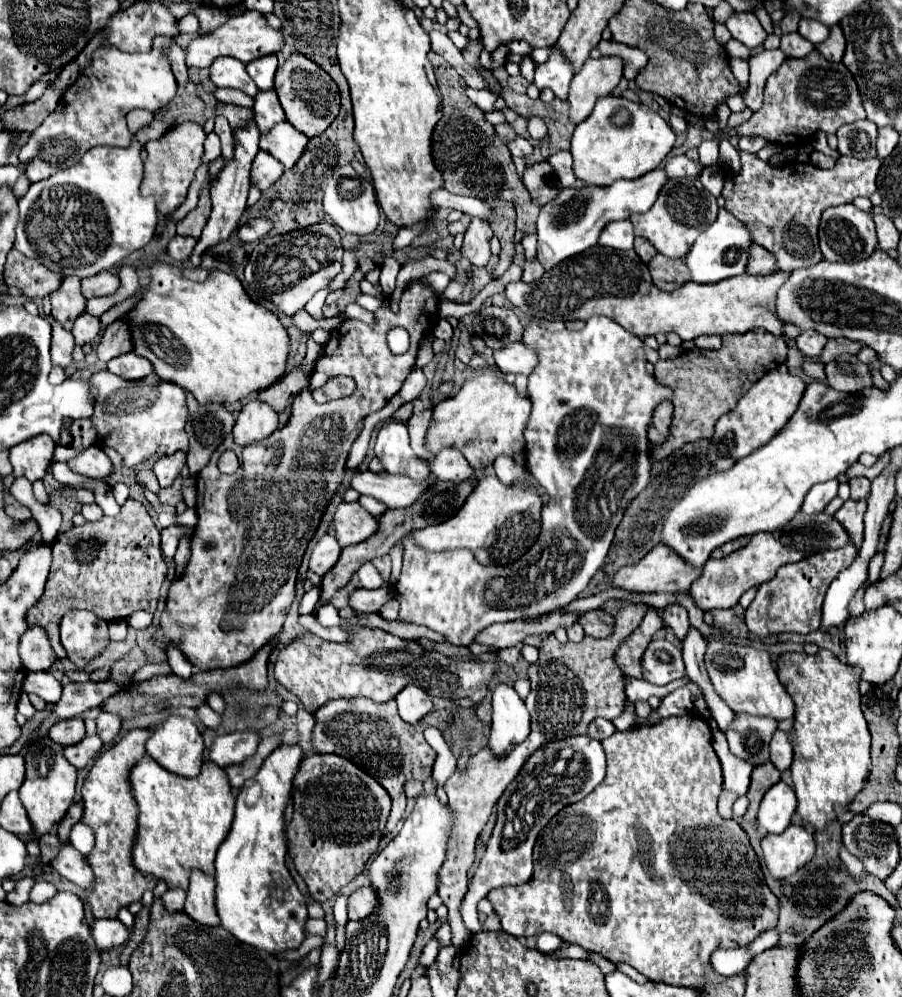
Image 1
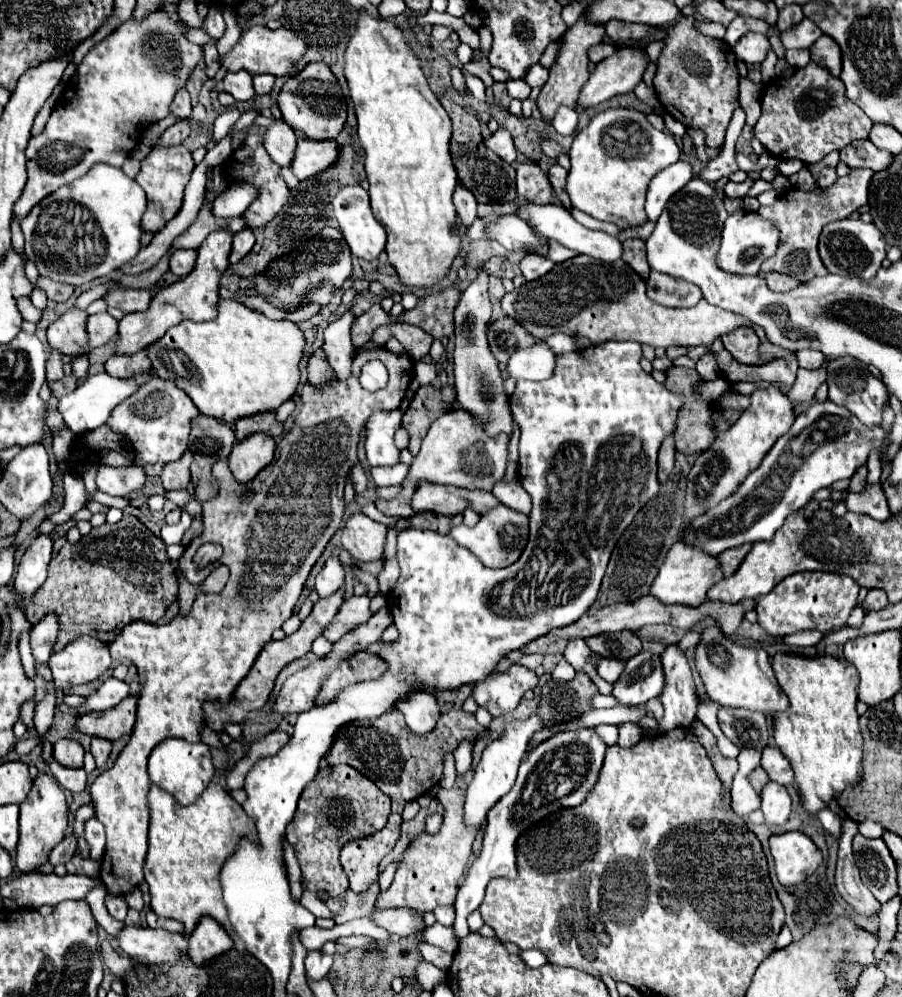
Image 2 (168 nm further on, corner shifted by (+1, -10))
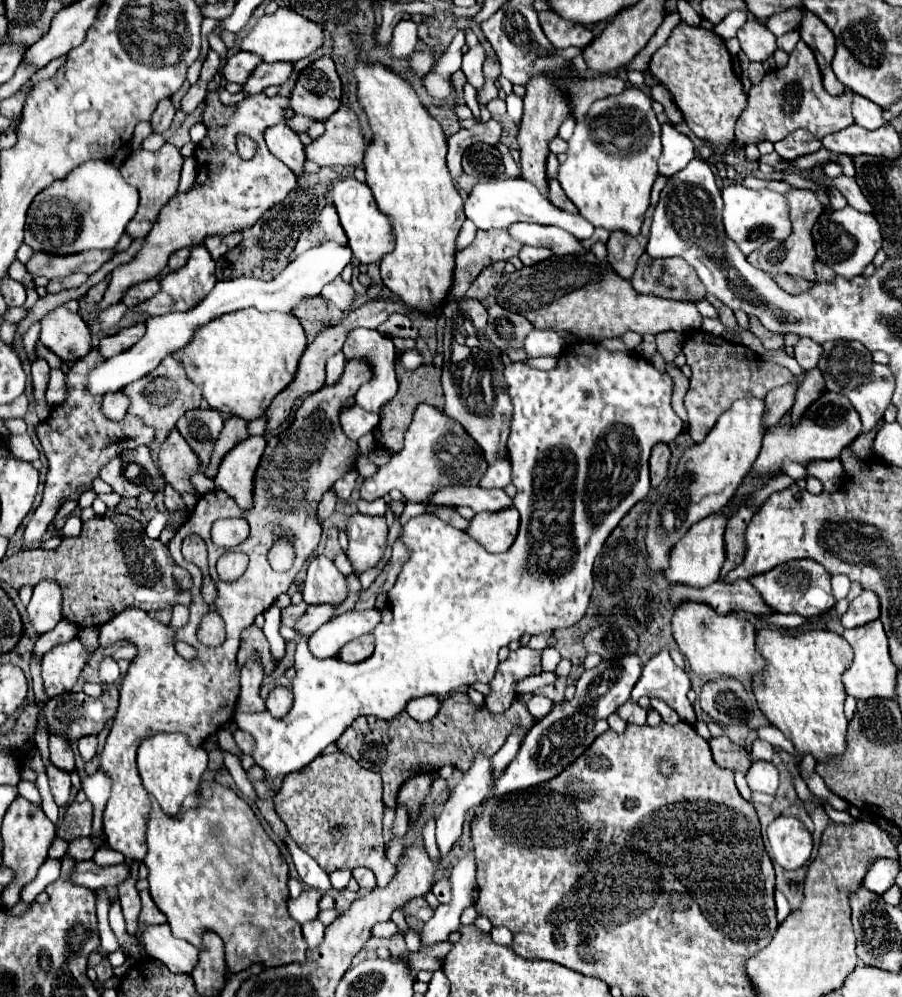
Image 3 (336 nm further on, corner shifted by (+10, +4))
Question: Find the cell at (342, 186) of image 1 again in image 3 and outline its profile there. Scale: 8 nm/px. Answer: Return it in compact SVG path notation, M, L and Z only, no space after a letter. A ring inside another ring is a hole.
M354 177L338 181L332 189L332 203L334 203L338 217L340 217L340 223L346 231L348 247L352 249L354 257L358 257L364 265L380 261L380 257L386 255L394 247L394 235L390 229L390 221L382 211L378 211L376 201L372 197L372 191L366 183L360 183Z

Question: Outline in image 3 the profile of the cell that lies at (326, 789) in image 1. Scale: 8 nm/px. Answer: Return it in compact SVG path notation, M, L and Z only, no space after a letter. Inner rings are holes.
M342 751L320 755L306 769L286 775L280 791L274 795L274 809L286 823L296 845L316 859L326 873L368 867L376 873L378 885L386 885L394 877L396 869L386 859L382 841L382 779L350 755ZM334 825L348 825L348 843L332 843L330 829Z

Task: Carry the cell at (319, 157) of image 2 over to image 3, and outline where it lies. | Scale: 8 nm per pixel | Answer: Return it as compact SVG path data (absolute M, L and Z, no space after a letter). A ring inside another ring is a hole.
M340 107L326 121L324 135L312 139L312 143L306 145L306 159L314 161L320 167L358 167L362 165L364 149L366 143L354 111Z

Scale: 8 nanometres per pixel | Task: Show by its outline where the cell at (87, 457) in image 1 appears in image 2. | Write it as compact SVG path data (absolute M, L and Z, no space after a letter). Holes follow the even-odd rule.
M131 463L127 467L101 465L97 471L97 489L115 497L131 497L133 493L141 491L145 481L147 475L137 463Z

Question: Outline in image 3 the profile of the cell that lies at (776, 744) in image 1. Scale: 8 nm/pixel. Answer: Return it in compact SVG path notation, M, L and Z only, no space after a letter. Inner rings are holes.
M756 739L752 743L752 759L758 761L772 761L772 755L774 755L774 747L768 743L768 741L762 741L762 739Z

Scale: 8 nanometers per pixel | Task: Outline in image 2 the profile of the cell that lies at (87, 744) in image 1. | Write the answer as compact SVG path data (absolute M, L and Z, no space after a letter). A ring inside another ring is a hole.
M51 759L49 769L51 769L53 777L59 781L59 785L61 785L63 789L69 789L69 791L83 791L83 789L85 789L87 775L85 775L83 769L69 769L69 767L63 767L63 765L55 763L55 759Z

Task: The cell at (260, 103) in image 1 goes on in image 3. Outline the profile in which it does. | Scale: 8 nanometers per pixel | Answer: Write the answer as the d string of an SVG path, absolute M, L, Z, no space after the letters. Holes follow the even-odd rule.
M284 123L272 125L270 129L266 129L264 139L266 139L268 149L284 165L288 165L294 173L302 171L302 165L306 161L306 157L304 157L304 145L302 145L298 135L288 125L284 125Z

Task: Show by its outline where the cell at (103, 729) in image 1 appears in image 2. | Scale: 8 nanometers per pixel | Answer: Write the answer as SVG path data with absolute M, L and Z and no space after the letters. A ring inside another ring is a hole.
M93 739L91 741L91 755L95 757L97 767L103 767L107 763L109 753L111 753L111 741L107 741L107 739Z

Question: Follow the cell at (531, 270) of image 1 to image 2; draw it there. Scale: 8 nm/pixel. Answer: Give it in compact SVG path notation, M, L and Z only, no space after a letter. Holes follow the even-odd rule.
M527 255L523 261L521 261L521 273L527 281L533 281L533 279L539 279L543 277L547 271L553 269L553 261L549 257L541 257L541 255Z

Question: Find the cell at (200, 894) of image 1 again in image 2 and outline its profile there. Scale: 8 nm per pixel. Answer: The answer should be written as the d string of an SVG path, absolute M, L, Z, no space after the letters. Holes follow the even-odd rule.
M203 917L187 939L189 957L197 967L205 967L207 963L211 963L211 959L227 953L233 947L233 939L211 917Z

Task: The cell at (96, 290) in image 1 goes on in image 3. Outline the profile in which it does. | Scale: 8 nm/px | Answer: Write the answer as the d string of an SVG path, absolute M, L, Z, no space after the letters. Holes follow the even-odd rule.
M154 277L154 279L150 279L150 281L142 281L142 283L132 285L132 287L124 293L122 303L124 303L126 307L132 307L132 305L136 305L136 303L142 303L142 301L154 297L158 291L160 291L160 279Z

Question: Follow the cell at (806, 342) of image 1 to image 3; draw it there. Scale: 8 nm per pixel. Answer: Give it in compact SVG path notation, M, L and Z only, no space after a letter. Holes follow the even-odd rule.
M800 337L798 343L794 345L794 357L796 357L796 361L800 363L800 367L804 371L814 369L818 359L820 359L820 355L822 355L822 347L818 343L810 341L808 337Z

